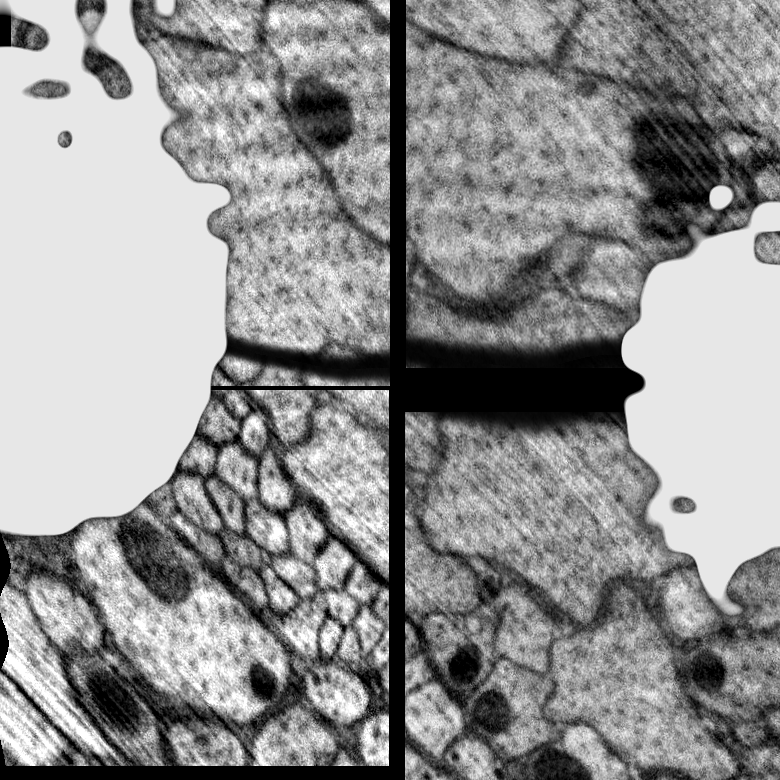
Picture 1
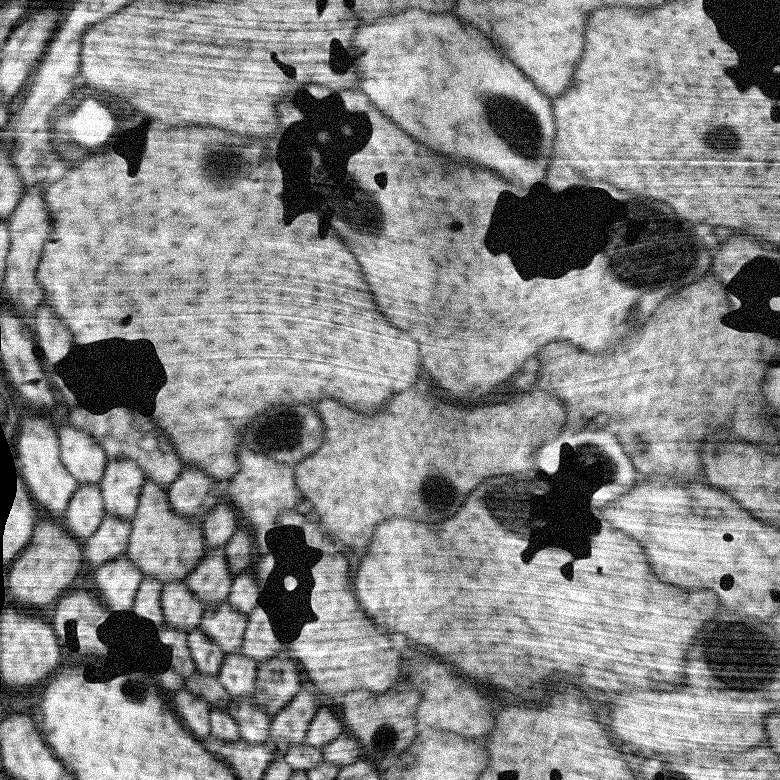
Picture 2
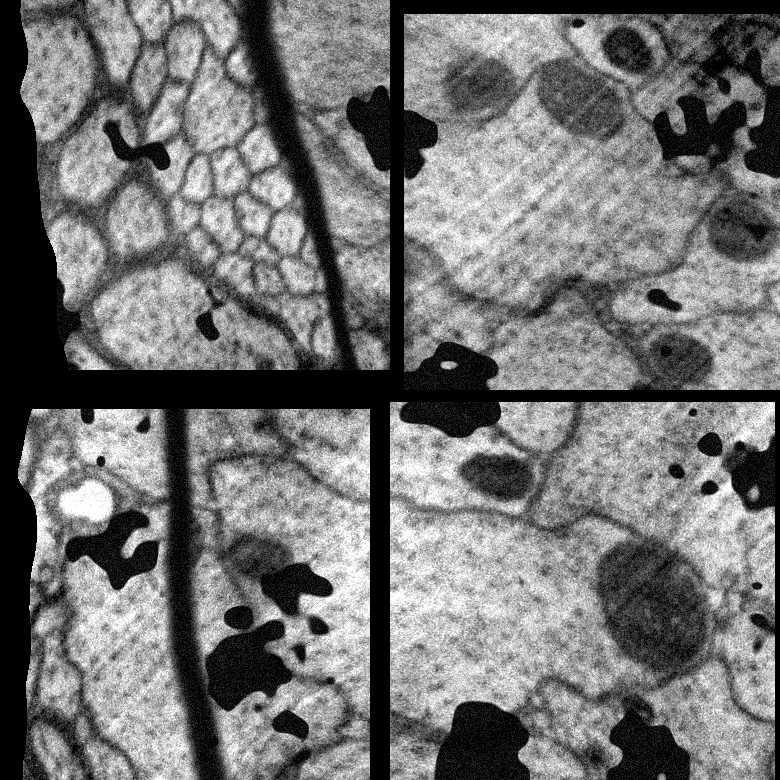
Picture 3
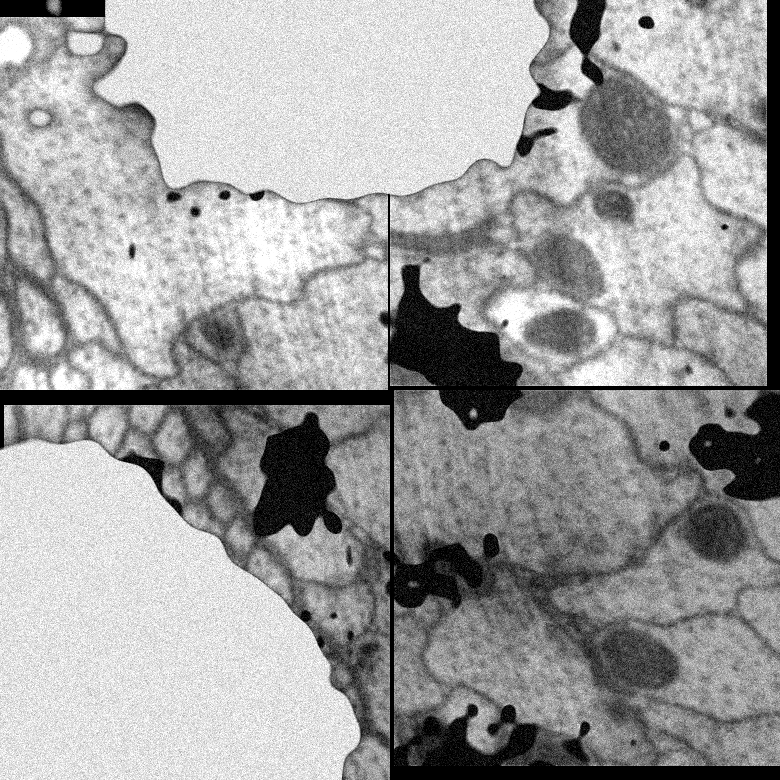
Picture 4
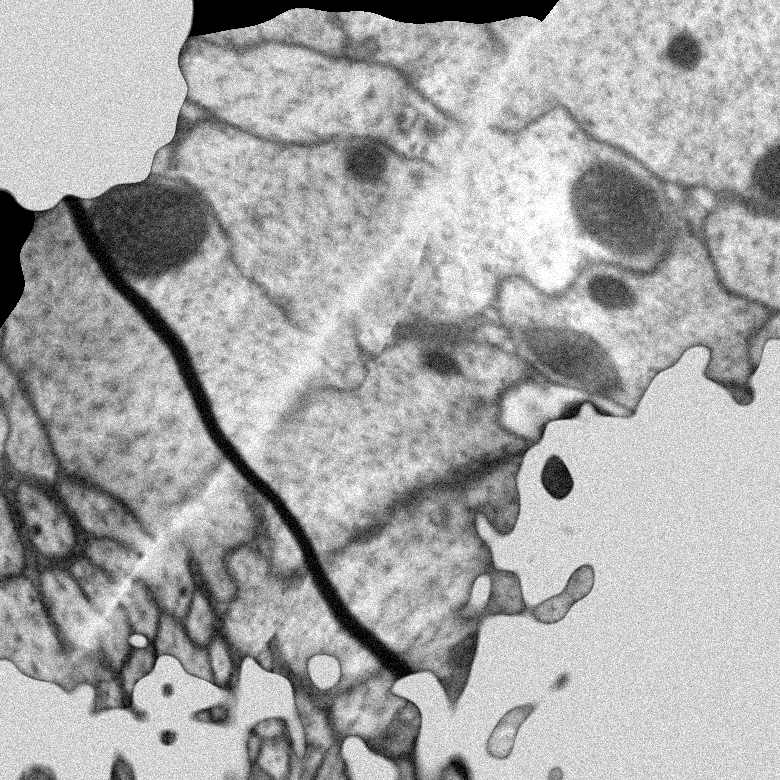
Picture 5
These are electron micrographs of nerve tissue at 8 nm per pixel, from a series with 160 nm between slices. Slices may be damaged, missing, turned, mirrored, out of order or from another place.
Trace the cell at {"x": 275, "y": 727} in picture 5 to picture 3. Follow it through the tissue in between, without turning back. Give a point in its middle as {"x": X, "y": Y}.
{"x": 278, "y": 189}

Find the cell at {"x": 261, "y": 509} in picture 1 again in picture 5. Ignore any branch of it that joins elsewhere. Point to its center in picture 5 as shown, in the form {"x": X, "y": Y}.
{"x": 274, "y": 758}

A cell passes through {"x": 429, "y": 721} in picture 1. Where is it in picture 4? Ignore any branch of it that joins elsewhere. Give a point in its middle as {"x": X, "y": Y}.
{"x": 370, "y": 768}

